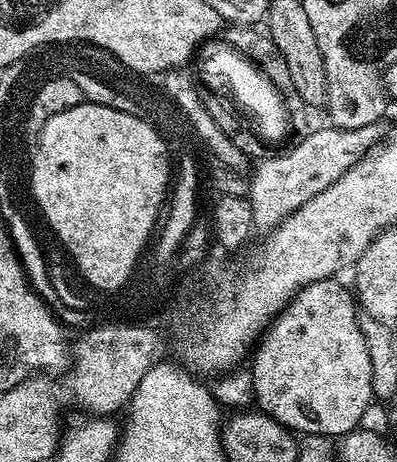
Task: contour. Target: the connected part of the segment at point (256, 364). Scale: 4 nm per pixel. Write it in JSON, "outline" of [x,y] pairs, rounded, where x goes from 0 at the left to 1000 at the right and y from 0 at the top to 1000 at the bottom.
{"outline":[[[846,602],[806,604],[766,621],[660,723],[632,768],[645,879],[730,933],[771,933],[778,946],[866,946],[902,931],[919,887],[942,870],[935,764],[924,764],[924,738],[904,712],[904,665],[892,632],[849,610]]]}

